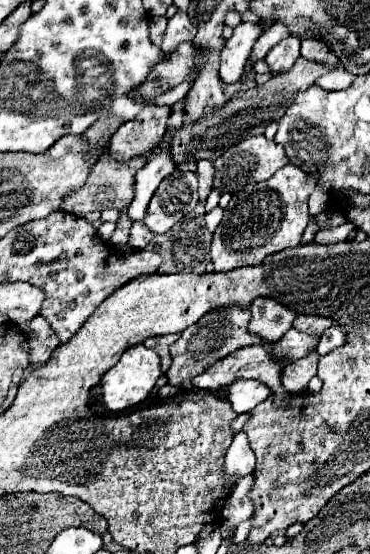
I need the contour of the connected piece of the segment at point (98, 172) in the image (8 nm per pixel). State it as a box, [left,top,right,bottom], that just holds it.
[60,153,150,247]

